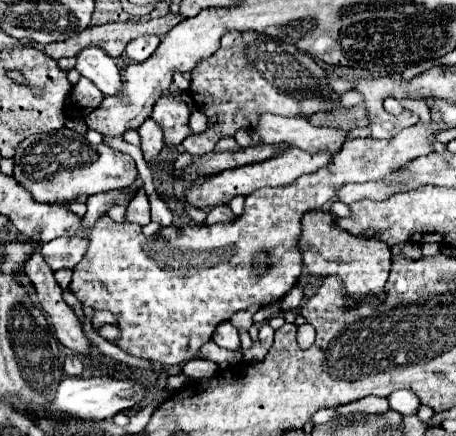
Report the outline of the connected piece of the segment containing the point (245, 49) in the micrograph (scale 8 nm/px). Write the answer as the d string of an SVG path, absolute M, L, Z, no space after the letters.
M228 32L222 36L222 46L192 70L190 96L196 108L206 114L208 130L206 134L190 136L182 146L198 156L214 152L222 138L234 136L238 128L254 128L256 120L266 112L308 118L318 112L344 108L340 104L342 94L334 92L326 78L326 70L292 44L282 44L256 32Z

